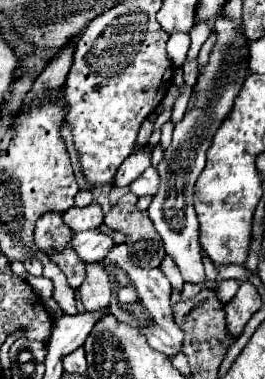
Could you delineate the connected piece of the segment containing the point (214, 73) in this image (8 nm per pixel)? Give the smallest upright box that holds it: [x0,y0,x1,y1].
[149,18,249,284]

